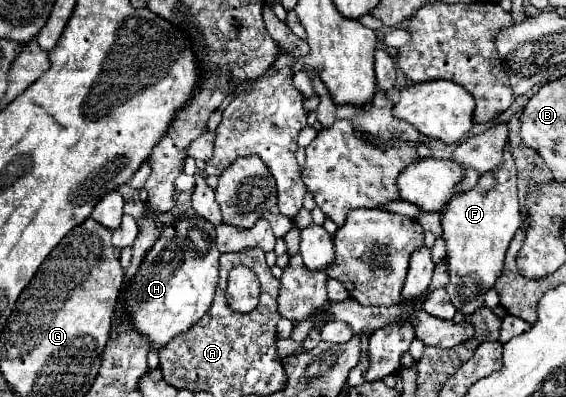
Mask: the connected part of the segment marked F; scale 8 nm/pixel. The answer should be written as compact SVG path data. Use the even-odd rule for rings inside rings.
M505 151L505 161L493 171L483 173L471 191L453 197L441 217L449 271L449 283L445 289L455 309L463 315L471 315L483 307L483 297L501 275L507 247L523 223L515 181L517 169L513 157Z

